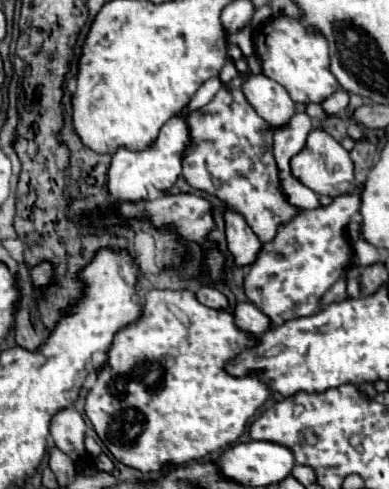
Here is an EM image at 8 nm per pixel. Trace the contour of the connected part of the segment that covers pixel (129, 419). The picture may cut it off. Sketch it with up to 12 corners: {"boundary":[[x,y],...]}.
{"boundary":[[153,289],[85,413],[147,473],[233,445],[271,389],[259,343]]}

